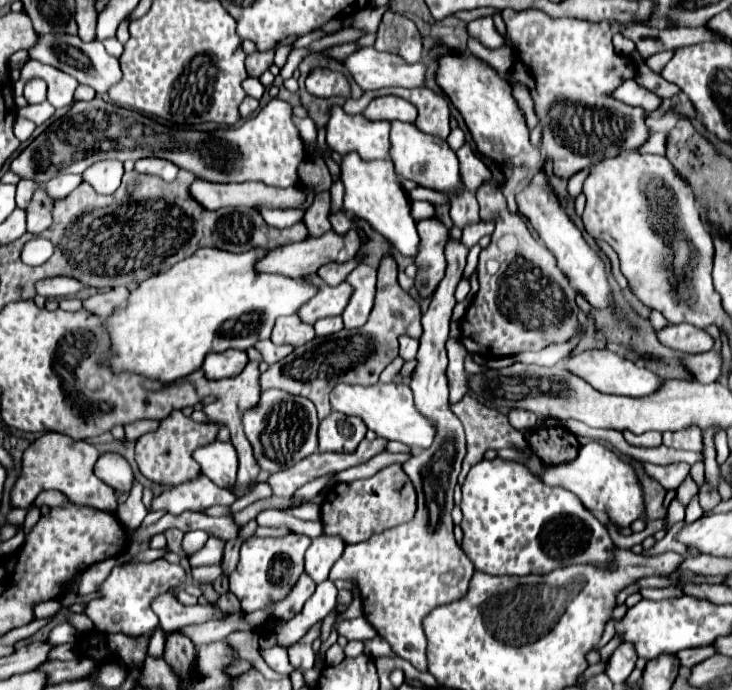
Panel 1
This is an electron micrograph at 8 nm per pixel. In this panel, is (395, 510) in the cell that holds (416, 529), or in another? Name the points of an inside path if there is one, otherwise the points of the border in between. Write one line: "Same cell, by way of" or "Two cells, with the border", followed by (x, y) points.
Two cells, with the border (347, 544), (367, 541), (376, 533), (403, 525), (414, 518), (417, 509), (417, 495), (402, 464)

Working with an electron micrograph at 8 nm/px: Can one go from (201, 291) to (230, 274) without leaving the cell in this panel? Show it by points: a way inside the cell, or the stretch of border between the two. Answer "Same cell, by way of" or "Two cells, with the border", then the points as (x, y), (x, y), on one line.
Same cell, by way of (217, 290)

